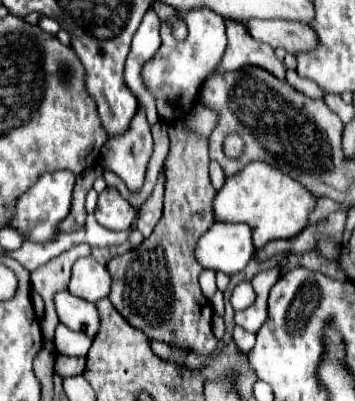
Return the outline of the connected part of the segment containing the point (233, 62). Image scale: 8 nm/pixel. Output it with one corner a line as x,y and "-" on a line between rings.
225,18
227,26
227,50
223,56
223,62
217,70
237,70
243,66
263,66
265,70
271,70
277,78
285,78
285,64
275,56
273,48
265,42
259,42
251,38
247,26
243,26
241,20

